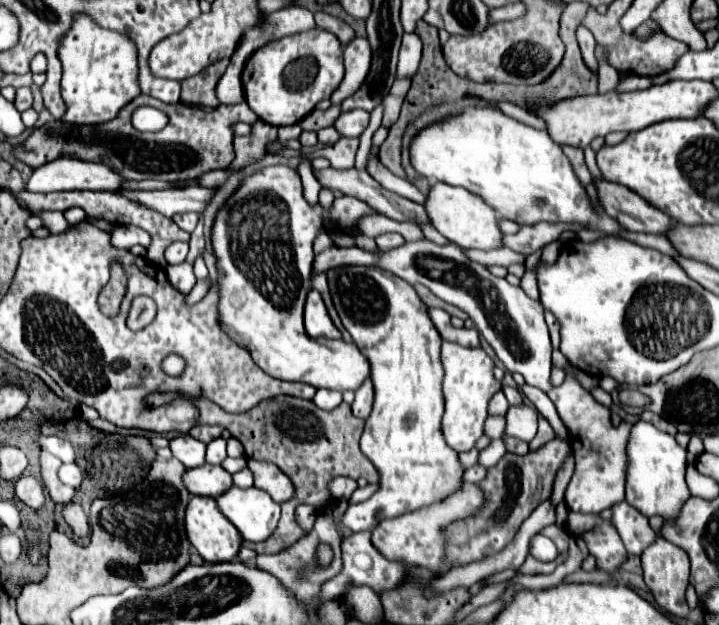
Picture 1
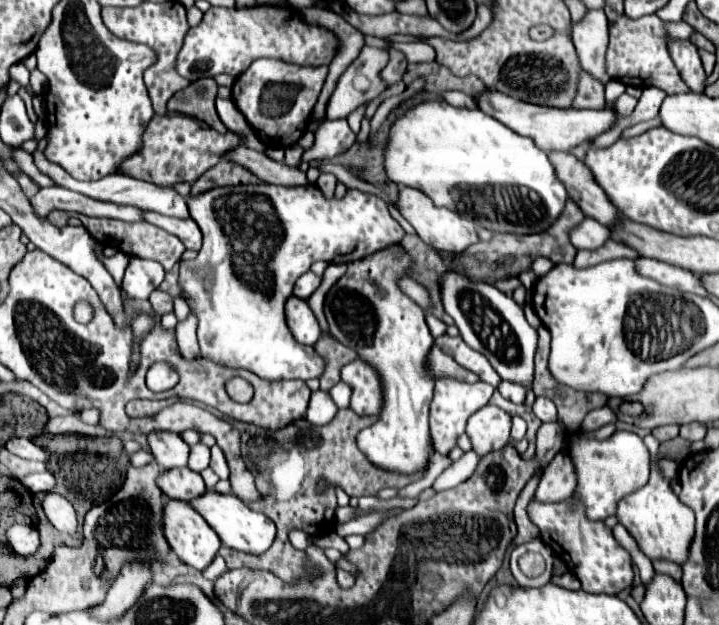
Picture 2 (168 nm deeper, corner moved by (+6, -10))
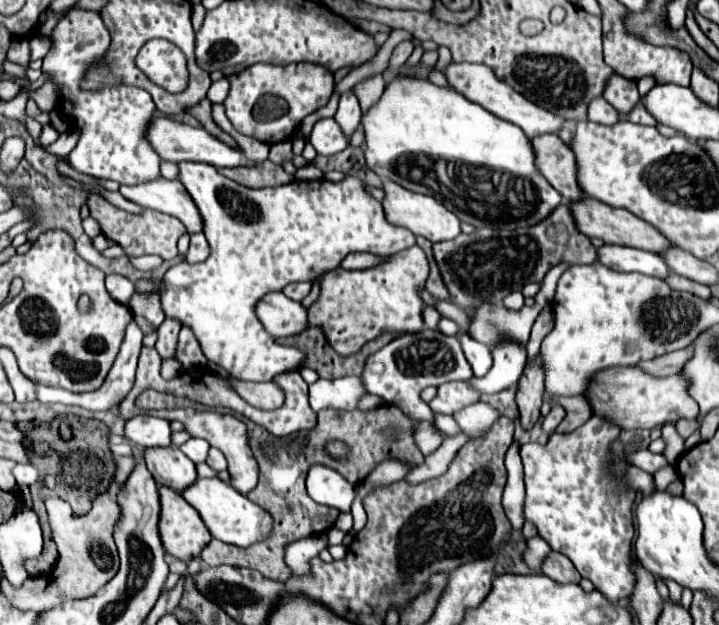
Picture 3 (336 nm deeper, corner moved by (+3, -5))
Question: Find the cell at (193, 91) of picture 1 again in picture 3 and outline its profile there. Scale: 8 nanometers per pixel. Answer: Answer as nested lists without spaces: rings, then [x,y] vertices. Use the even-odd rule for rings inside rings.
[[[203,99],[203,103],[199,103],[197,107],[191,107],[189,113],[201,123],[201,127],[203,127],[205,131],[209,131],[209,135],[213,135],[215,139],[221,139],[221,141],[223,141],[225,145],[229,145],[229,147],[239,149],[239,147],[235,145],[233,137],[229,137],[227,133],[223,133],[223,131],[213,123],[213,119],[211,119],[211,103],[209,103],[209,99]]]

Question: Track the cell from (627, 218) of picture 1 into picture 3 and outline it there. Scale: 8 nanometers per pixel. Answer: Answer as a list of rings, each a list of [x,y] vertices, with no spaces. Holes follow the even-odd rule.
[[[537,135],[529,139],[533,145],[539,173],[561,193],[565,201],[577,201],[583,197],[577,185],[577,165],[573,151],[555,135]]]

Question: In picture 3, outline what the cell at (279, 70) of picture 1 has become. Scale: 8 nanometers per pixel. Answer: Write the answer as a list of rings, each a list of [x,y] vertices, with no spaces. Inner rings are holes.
[[[257,63],[235,75],[229,75],[229,95],[223,101],[227,119],[241,133],[267,145],[293,139],[303,117],[325,107],[333,93],[333,73],[315,63],[267,65]]]

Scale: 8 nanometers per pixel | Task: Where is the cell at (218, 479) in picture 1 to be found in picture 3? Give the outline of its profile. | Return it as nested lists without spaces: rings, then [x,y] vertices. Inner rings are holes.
[[[149,447],[145,449],[145,463],[157,485],[183,491],[197,479],[195,465],[177,447]]]

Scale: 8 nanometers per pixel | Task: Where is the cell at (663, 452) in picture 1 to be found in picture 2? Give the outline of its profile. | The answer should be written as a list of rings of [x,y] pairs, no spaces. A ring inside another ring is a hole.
[[[648,434],[644,436],[644,444],[650,452],[650,466],[652,466],[650,480],[642,488],[632,492],[630,496],[624,496],[618,502],[616,518],[618,522],[622,522],[622,526],[630,530],[630,534],[638,540],[638,544],[642,544],[642,552],[646,552],[650,560],[668,558],[682,564],[682,560],[686,560],[690,540],[694,536],[694,512],[690,512],[690,508],[686,508],[686,504],[678,500],[678,496],[672,492],[670,480],[662,476],[660,454],[658,454],[660,442]]]

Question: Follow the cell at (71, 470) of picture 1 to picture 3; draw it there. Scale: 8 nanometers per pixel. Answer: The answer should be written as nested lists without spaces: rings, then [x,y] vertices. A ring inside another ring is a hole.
[[[19,463],[13,467],[13,477],[17,481],[17,485],[31,485],[35,481],[39,481],[39,473],[33,465],[29,463]]]

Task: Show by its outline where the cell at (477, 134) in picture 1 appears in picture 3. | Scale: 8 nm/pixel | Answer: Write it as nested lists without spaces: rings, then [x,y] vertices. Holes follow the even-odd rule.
[[[397,75],[383,91],[381,99],[377,101],[377,105],[373,105],[361,119],[361,125],[365,129],[365,161],[367,167],[371,171],[375,171],[379,177],[391,179],[397,185],[413,191],[413,193],[423,193],[423,195],[431,195],[435,197],[439,203],[443,203],[449,211],[453,211],[461,221],[473,225],[473,227],[505,227],[505,229],[515,229],[515,227],[531,227],[533,223],[539,223],[541,219],[545,219],[563,199],[557,191],[553,191],[553,187],[549,187],[547,179],[541,177],[541,173],[535,167],[535,159],[533,159],[533,147],[527,139],[527,135],[513,123],[499,119],[495,115],[491,115],[489,111],[485,111],[481,105],[475,105],[471,101],[467,101],[465,97],[461,97],[455,89],[449,87],[439,87],[433,85],[427,79],[417,79],[417,77],[407,77],[407,75]]]

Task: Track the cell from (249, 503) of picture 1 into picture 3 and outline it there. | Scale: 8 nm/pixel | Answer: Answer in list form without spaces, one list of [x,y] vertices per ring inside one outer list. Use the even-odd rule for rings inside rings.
[[[219,477],[211,479],[197,479],[189,487],[181,491],[181,497],[195,509],[199,511],[203,523],[211,531],[211,535],[223,543],[239,545],[239,547],[249,547],[251,543],[257,543],[269,535],[271,519],[269,515],[253,501],[249,501],[245,495],[241,495],[237,489],[233,489],[229,483],[221,481]]]

